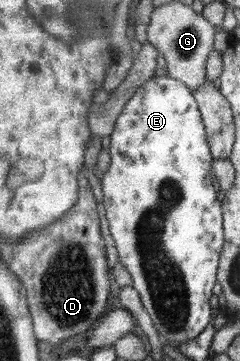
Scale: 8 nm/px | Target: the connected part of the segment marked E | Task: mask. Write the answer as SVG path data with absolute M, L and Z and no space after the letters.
M167 75L159 77L151 76L144 81L128 98L119 114L115 118L112 132L108 135L110 142L108 152L110 162L105 173L99 178L101 183L102 204L105 208L105 218L109 227L109 234L115 243L117 251L117 260L131 278L130 286L139 294L143 309L149 314L151 325L157 329L157 335L162 341L169 342L172 345L185 343L193 337L197 337L211 321L209 316L213 311L213 295L211 287L216 281L215 273L218 258L223 244L222 217L217 201L217 193L211 186L211 162L212 157L209 153L207 142L205 141L204 127L198 112L194 97L190 89L183 85L179 80L173 79Z

